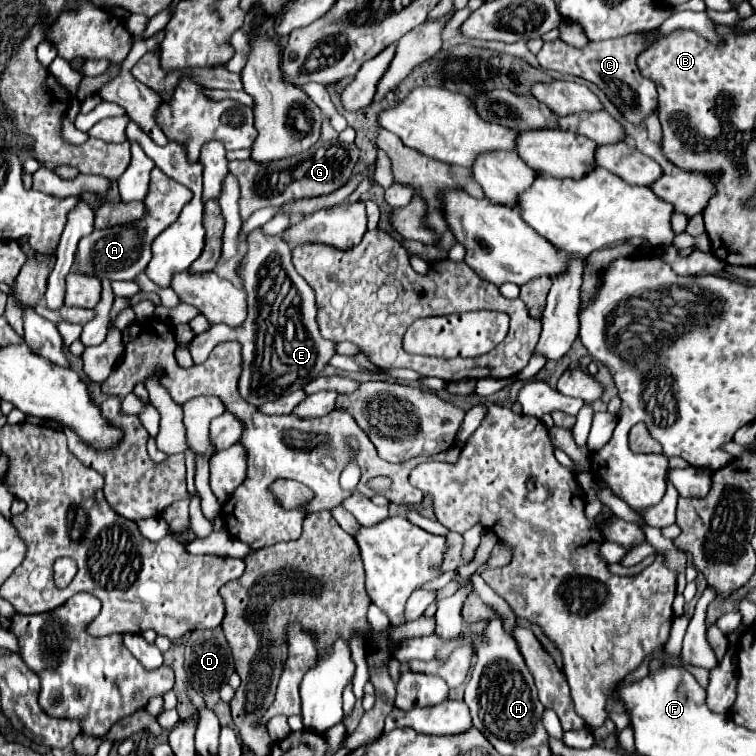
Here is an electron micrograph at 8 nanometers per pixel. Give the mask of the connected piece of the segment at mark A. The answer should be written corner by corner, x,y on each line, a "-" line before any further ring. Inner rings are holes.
161,169
151,171
149,193
145,197
145,217
139,221
115,225
109,229
95,229
91,235
83,237
77,245
75,253
75,271
81,275
105,277
109,281
131,281
139,273
145,271
147,263
151,261
151,243
153,239
163,233
181,213
183,205
191,199
191,191
175,181
171,181

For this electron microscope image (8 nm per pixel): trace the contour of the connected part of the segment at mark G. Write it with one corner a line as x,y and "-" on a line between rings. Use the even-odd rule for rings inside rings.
335,139
335,141
317,141
307,153
275,161
273,165
259,165
251,159
231,161
229,171
237,177
241,187
241,199
239,199
241,221
247,221
249,215
261,207
271,207
271,205
285,207
303,197
319,197
337,191
353,177
353,167
357,163
357,157
359,149
355,143
349,145

